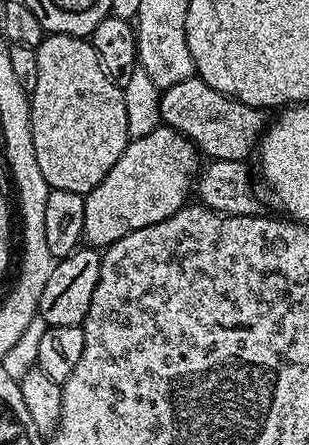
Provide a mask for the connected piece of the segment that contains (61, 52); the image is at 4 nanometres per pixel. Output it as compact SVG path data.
M47 34L43 43L35 47L35 55L37 56L37 88L29 91L29 97L31 100L33 148L37 151L37 165L41 168L41 176L45 176L45 180L53 190L77 192L86 196L93 188L97 188L97 184L101 184L101 180L105 180L105 176L109 176L109 168L113 168L113 164L117 164L117 160L121 160L121 152L125 152L127 147L129 139L127 137L127 125L125 124L123 91L117 84L113 84L113 80L109 80L105 68L101 68L101 60L97 56L97 52L91 47L87 38L74 38L68 34Z

